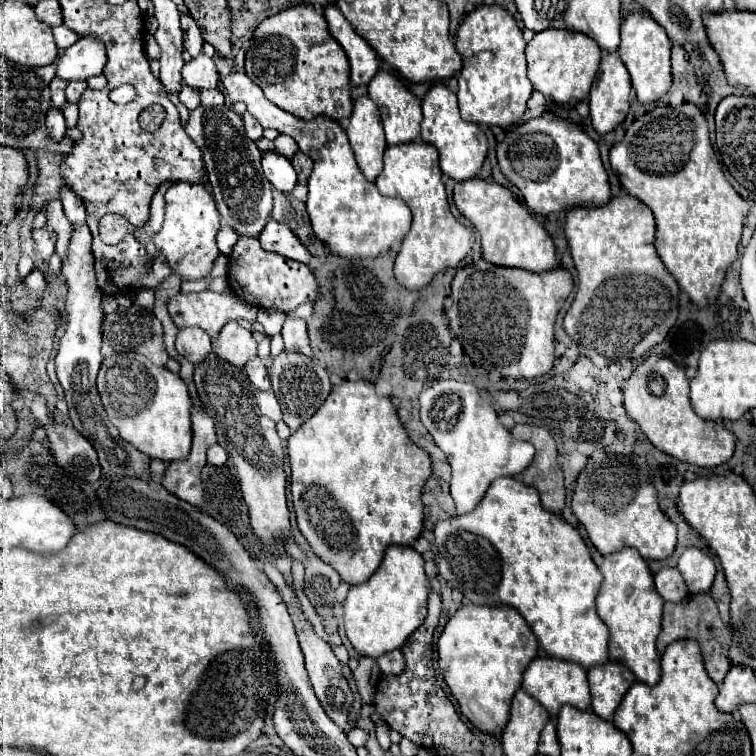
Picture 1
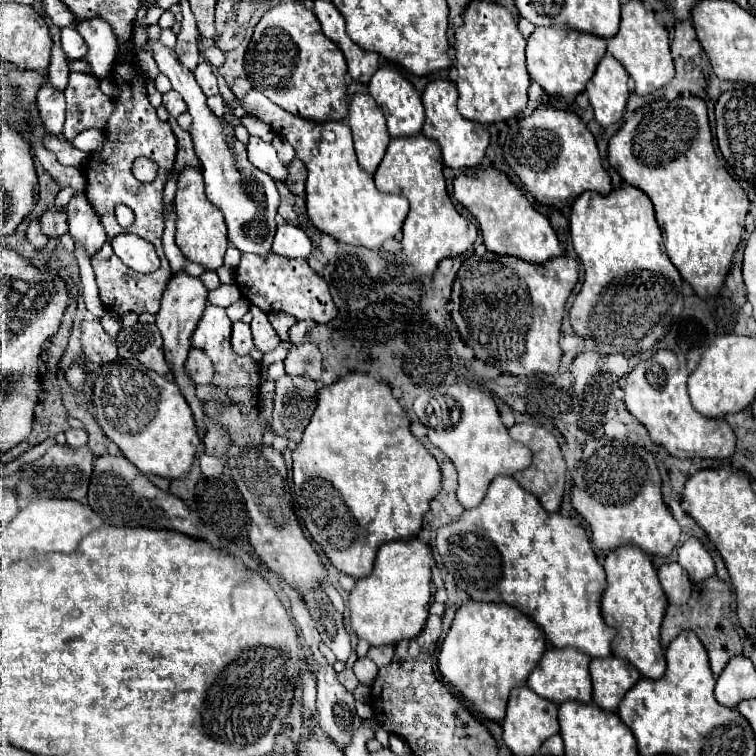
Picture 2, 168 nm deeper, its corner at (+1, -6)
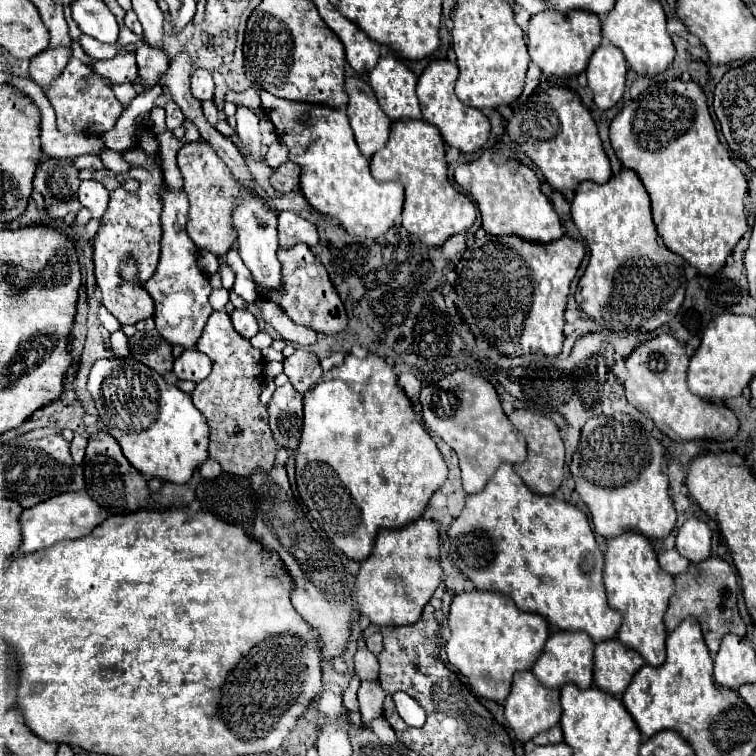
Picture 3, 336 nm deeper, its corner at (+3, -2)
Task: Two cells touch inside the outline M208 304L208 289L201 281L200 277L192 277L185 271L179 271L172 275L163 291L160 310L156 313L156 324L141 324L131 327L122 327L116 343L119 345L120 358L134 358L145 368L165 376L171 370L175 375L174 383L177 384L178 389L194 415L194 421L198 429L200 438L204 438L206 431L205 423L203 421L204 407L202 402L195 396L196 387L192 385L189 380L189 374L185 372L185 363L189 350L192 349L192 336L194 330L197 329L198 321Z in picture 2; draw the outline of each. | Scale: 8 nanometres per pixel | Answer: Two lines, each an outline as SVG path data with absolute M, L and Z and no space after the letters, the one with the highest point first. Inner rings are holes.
M179 271L172 275L168 281L168 285L165 286L161 298L160 310L156 313L156 327L158 327L163 340L165 360L167 360L167 364L173 375L175 375L174 383L181 390L183 398L187 400L187 404L189 404L193 412L200 438L204 438L206 431L203 421L204 413L202 412L204 407L202 402L195 396L196 387L192 385L192 382L189 380L189 374L185 372L185 363L187 362L189 350L192 349L194 330L197 329L198 321L201 320L207 304L208 289L203 284L203 281L201 281L201 278L192 277L192 275L185 273L185 271Z
M141 324L122 327L116 343L120 358L134 358L145 368L165 376L170 370L165 360L163 340L156 324Z

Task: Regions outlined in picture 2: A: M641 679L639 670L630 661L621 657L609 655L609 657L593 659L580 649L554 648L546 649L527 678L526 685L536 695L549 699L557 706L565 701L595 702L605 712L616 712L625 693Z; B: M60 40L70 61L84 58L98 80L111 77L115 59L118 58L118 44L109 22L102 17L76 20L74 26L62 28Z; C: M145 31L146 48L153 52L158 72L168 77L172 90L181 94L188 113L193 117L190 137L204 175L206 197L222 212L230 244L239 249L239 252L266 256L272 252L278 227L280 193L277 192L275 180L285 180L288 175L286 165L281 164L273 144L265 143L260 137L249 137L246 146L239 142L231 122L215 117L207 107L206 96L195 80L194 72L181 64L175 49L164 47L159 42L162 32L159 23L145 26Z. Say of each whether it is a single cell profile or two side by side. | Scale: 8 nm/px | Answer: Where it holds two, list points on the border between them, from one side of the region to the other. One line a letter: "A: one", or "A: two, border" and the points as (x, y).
A: two, border (593, 659), (588, 667), (592, 701)
B: two, border (74, 25), (74, 28), (85, 44), (84, 58)
C: two, border (246, 146), (248, 159), (274, 180)

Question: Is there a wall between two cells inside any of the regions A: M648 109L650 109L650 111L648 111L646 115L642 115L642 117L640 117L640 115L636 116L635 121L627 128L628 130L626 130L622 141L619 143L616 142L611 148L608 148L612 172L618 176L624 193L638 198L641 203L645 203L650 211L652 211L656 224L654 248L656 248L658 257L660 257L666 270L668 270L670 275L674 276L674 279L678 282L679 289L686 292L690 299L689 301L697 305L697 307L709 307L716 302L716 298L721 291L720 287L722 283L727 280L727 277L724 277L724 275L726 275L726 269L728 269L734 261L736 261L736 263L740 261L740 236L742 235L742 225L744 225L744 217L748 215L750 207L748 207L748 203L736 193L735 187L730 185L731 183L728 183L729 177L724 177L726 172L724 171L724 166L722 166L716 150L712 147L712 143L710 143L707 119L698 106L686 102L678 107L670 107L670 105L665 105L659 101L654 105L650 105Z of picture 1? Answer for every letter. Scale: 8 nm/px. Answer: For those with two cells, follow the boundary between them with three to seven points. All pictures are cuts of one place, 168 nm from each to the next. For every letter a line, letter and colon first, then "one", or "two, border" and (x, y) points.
A: one

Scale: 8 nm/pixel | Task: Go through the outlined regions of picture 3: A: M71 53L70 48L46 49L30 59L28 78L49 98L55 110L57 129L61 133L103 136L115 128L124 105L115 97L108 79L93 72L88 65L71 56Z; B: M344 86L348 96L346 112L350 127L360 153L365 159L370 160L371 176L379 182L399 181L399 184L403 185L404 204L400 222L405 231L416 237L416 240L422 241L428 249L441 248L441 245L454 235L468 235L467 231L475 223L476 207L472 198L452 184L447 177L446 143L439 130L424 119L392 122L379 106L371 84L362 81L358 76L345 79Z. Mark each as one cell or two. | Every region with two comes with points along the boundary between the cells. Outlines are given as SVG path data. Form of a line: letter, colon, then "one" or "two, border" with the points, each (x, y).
A: two, border (71, 56), (59, 75), (47, 94)
B: two, border (392, 122), (389, 127), (388, 139), (370, 160)

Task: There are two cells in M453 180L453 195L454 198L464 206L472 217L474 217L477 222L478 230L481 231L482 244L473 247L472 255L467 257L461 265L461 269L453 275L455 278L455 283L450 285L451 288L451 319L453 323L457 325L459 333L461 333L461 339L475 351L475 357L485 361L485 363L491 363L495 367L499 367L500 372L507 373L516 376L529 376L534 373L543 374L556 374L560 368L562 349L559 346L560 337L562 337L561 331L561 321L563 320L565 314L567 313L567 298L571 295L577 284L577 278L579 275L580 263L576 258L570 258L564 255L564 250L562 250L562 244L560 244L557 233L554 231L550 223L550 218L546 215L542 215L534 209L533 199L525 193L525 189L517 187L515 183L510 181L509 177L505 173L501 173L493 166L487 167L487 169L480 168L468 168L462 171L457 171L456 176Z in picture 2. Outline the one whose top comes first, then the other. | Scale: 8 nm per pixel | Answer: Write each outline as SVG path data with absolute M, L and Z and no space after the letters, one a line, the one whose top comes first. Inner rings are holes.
M493 166L468 168L457 171L454 178L454 198L474 217L483 235L482 245L490 252L519 257L532 265L545 264L549 259L564 254L550 218L534 209L534 201L525 189L517 187L505 173Z
M479 244L476 247L473 247L472 255L467 257L461 265L461 269L453 275L452 278L455 278L455 283L450 285L451 288L451 319L453 323L457 325L459 333L461 333L461 339L475 351L475 357L485 361L485 363L491 363L495 367L499 367L500 372L507 373L510 375L516 376L529 376L534 373L543 373L543 374L556 374L560 368L562 349L559 346L560 337L562 337L561 331L561 321L563 320L565 314L567 313L567 298L571 295L571 292L574 290L575 285L577 284L577 278L579 275L580 263L576 258L570 258L562 254L559 257L554 257L549 259L545 264L542 265L532 265L527 261L519 259L519 257L509 256L505 254L496 254L492 253L484 247L484 245Z

